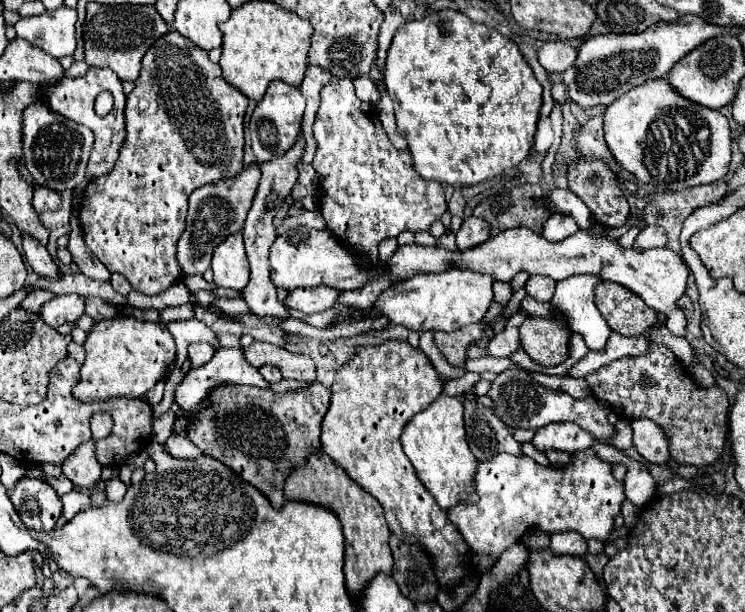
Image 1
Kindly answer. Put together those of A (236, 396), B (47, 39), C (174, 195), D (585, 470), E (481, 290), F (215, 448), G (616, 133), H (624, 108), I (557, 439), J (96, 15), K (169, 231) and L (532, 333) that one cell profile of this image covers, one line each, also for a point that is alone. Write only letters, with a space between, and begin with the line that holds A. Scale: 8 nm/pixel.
A F
B
C K
D
E
G H
I
J
L

